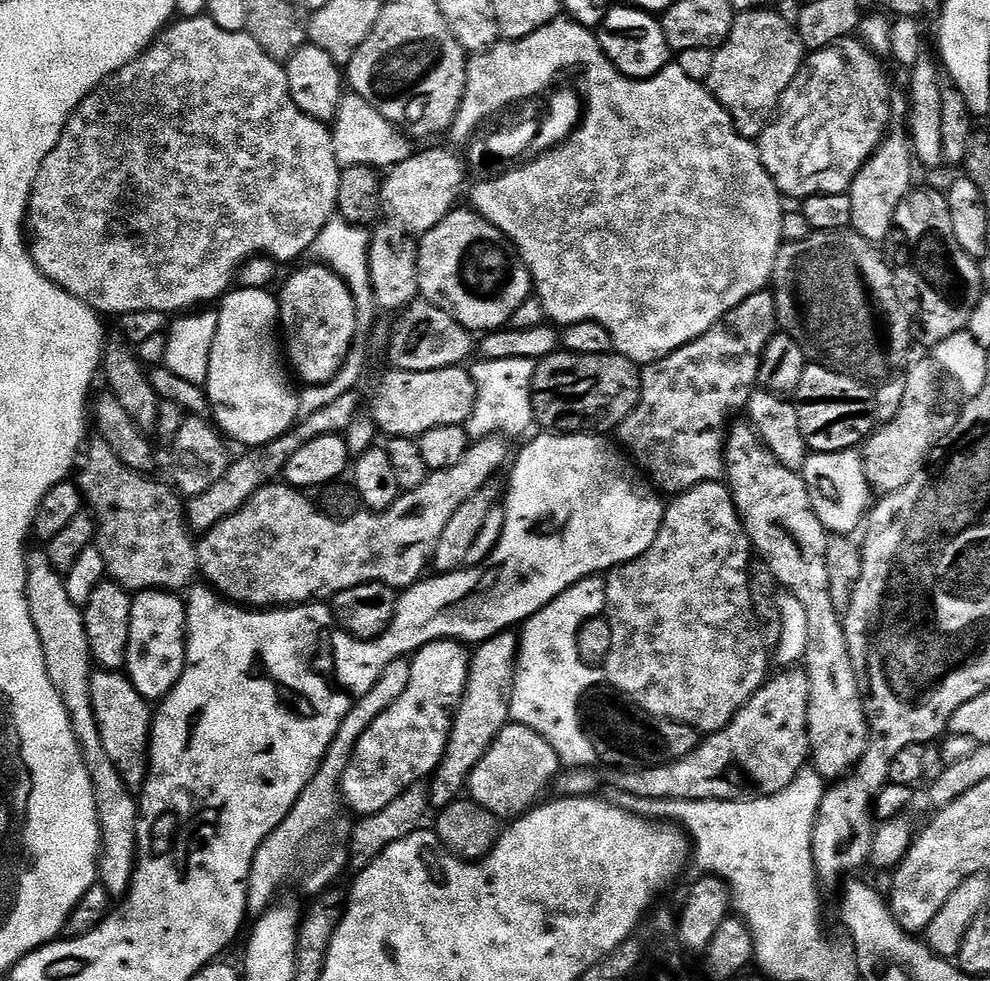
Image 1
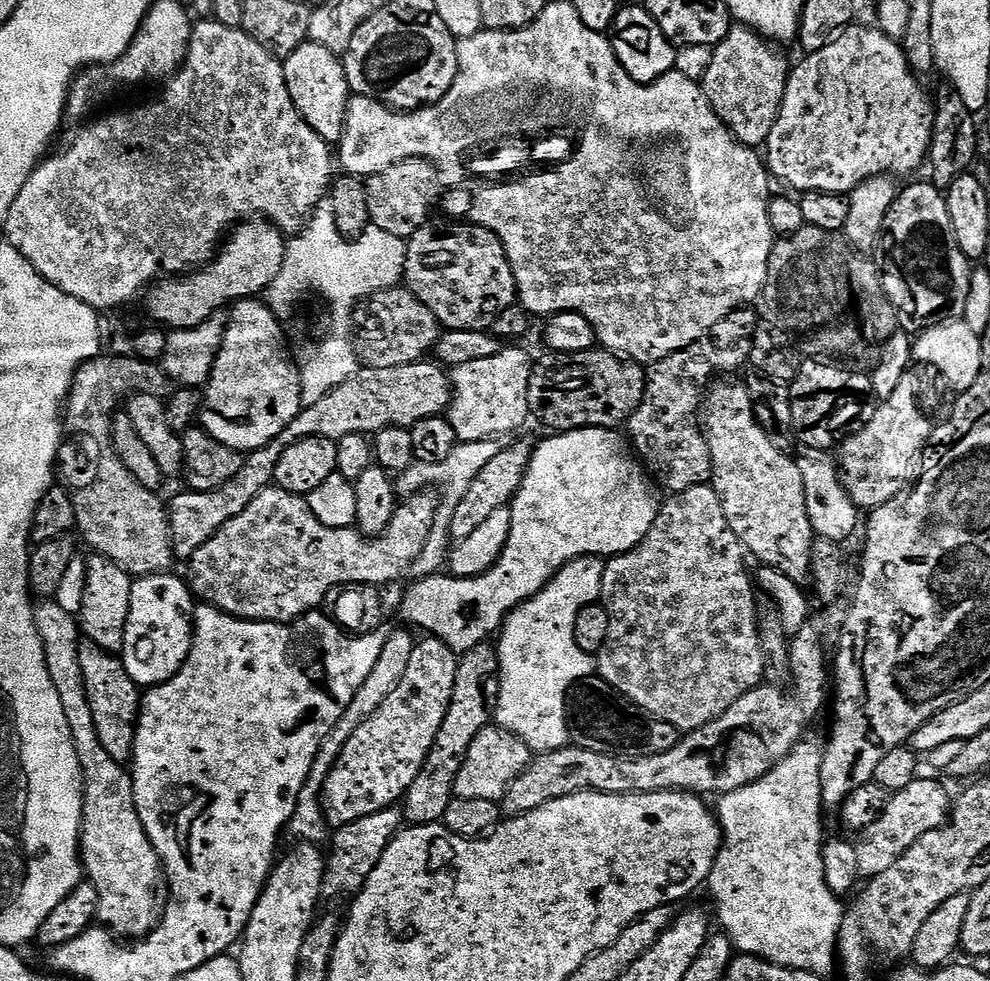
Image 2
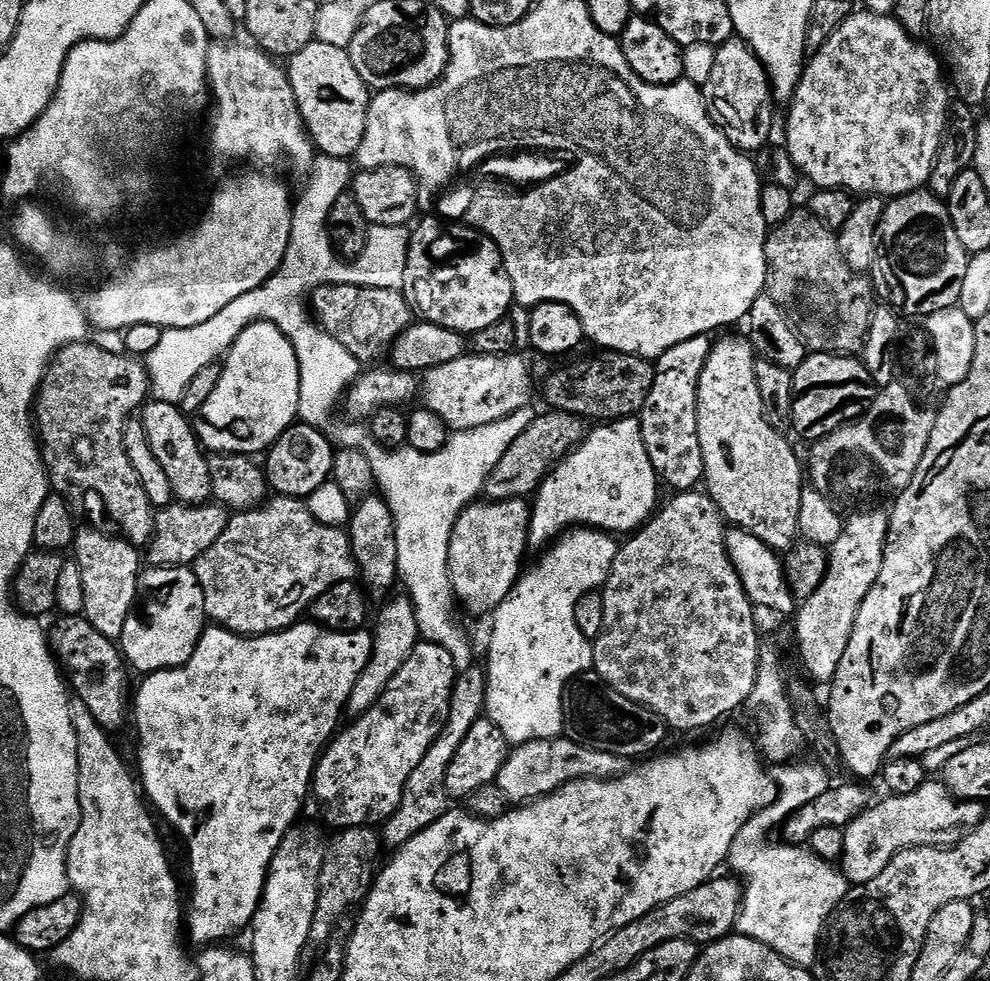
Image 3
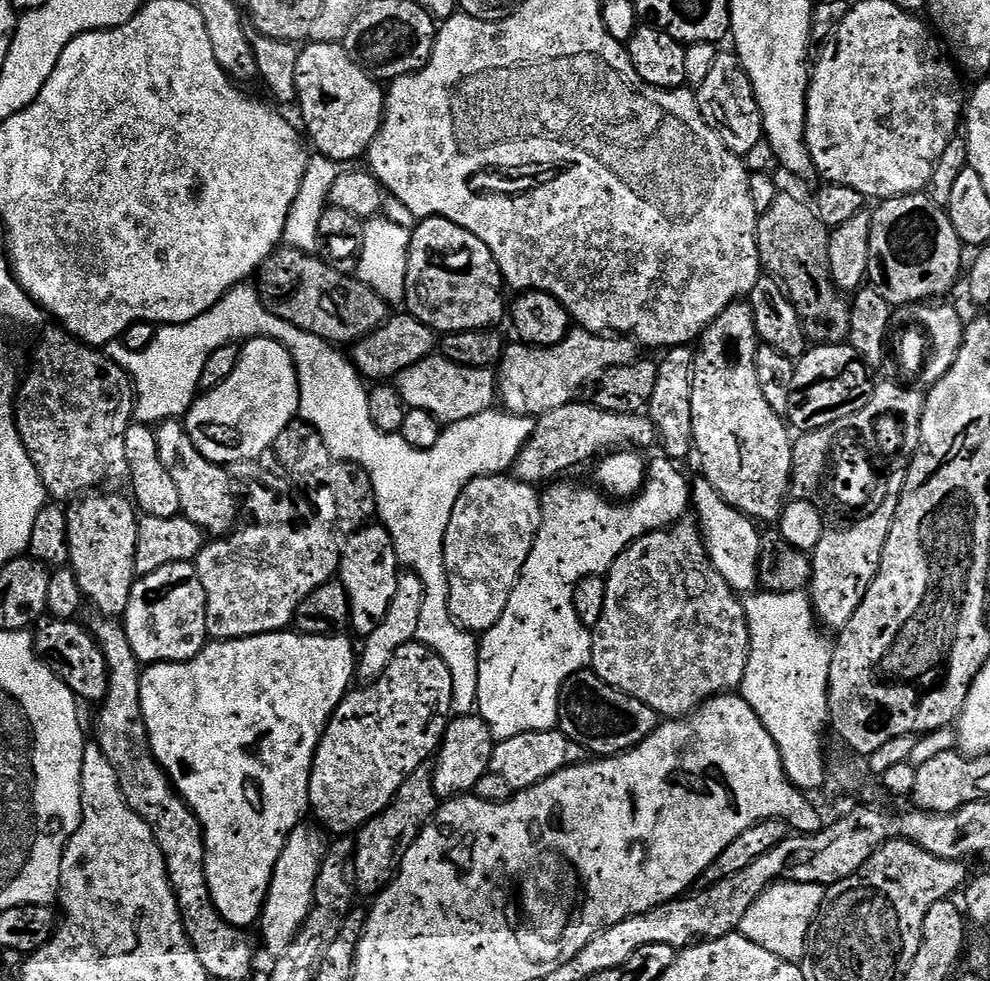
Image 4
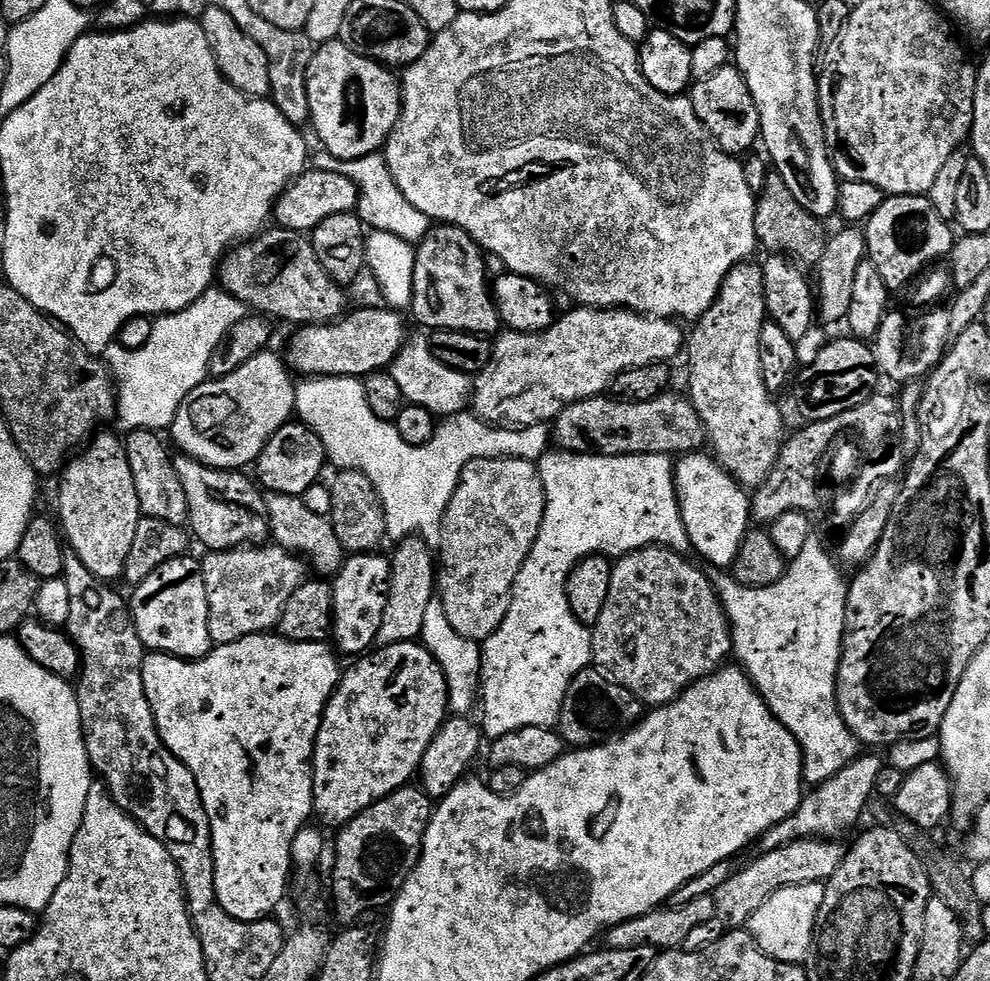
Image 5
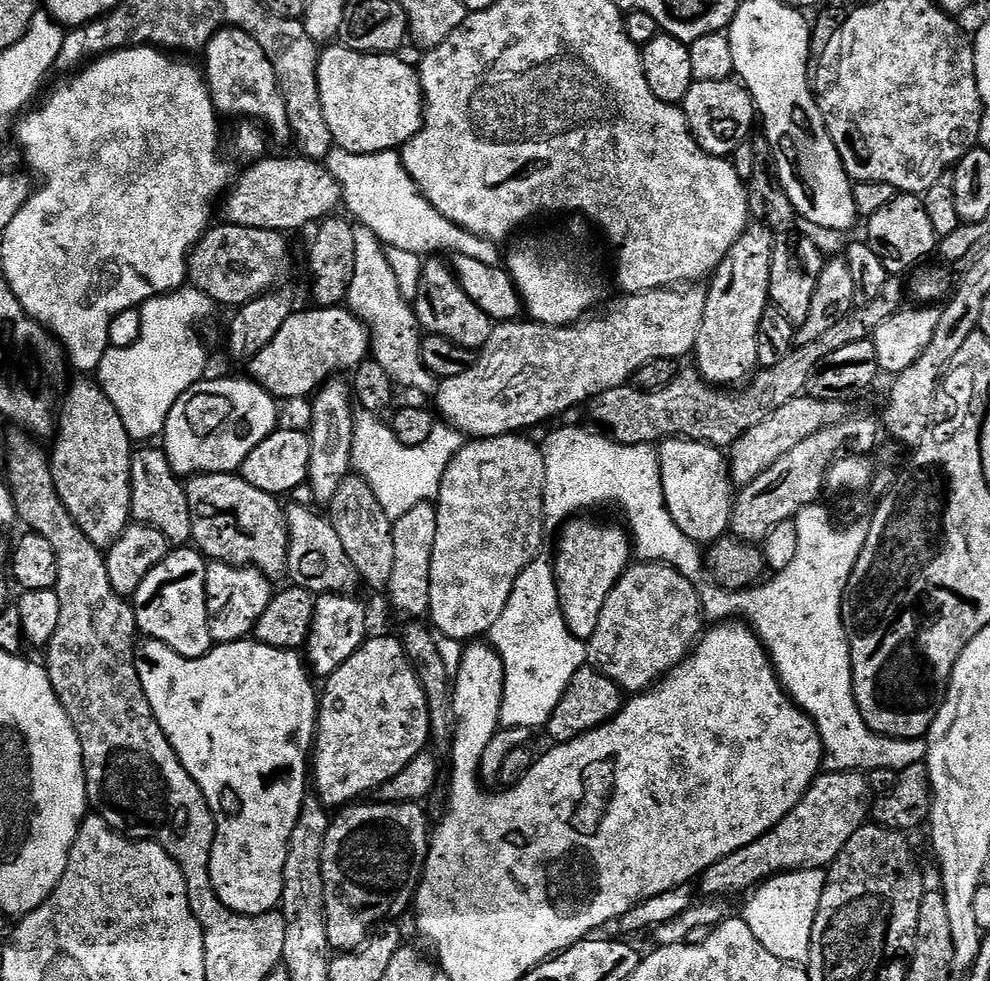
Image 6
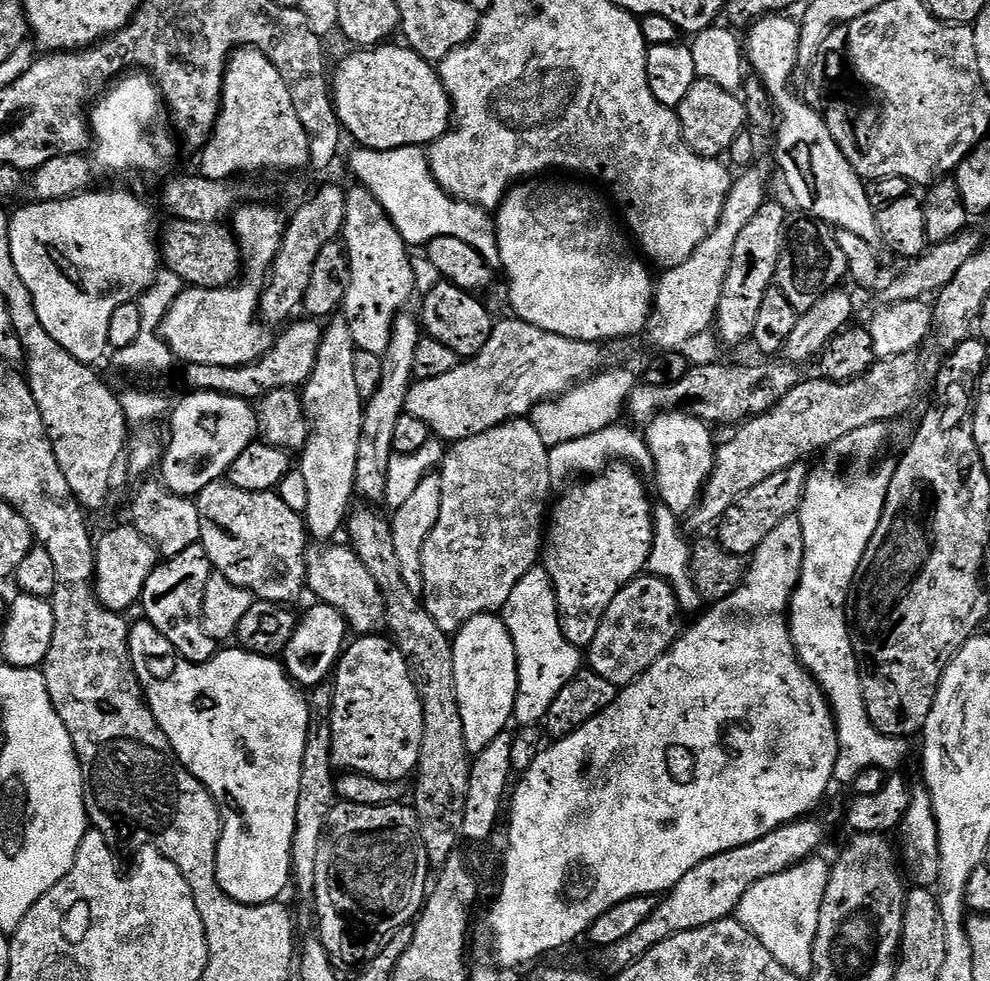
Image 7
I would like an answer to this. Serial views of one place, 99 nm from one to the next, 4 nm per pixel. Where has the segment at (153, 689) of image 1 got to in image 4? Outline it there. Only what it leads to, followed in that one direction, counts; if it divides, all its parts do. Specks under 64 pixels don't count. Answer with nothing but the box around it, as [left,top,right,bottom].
[122,562,210,666]

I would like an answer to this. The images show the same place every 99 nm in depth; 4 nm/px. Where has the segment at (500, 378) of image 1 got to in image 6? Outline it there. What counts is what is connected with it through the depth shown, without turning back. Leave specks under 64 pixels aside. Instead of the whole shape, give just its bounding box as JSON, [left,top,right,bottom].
[347,226,438,393]

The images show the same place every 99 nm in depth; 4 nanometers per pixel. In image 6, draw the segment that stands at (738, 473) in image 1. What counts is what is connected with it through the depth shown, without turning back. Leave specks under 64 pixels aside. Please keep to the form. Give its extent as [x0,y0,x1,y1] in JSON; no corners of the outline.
[694,223,777,386]

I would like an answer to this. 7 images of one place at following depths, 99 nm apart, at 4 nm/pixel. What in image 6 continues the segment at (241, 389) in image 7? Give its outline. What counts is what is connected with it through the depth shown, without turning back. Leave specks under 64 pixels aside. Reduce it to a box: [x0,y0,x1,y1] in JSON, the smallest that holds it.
[247,306,372,401]

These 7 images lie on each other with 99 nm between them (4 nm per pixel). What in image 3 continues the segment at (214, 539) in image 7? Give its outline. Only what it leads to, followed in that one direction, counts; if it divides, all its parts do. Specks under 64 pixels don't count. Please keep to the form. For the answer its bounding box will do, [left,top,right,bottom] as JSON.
[138,399,212,504]

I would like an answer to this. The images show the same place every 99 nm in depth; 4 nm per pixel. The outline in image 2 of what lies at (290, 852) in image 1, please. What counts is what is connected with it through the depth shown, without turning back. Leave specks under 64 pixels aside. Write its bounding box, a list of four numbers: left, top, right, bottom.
[286,632,418,846]

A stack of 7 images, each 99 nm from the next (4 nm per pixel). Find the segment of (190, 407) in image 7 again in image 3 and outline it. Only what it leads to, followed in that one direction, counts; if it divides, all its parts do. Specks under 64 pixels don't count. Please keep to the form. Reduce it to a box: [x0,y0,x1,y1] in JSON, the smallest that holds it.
[194,324,300,454]

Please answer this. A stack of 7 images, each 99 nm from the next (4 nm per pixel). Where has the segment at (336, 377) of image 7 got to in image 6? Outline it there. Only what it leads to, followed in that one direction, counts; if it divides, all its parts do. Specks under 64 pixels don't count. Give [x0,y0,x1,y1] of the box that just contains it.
[308,378,354,505]

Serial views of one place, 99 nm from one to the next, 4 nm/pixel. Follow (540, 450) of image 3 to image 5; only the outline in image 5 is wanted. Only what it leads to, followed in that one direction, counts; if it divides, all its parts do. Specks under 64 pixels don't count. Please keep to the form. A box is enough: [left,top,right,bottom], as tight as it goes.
[550,390,706,457]

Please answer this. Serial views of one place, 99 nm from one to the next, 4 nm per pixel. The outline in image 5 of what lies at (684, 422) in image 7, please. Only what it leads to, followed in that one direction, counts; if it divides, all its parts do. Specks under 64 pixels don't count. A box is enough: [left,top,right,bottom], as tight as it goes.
[674,452,752,570]

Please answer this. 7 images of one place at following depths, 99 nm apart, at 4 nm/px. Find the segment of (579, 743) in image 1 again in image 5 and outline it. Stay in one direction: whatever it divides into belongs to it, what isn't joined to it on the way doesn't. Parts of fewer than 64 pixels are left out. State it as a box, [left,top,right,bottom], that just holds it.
[480,450,690,741]

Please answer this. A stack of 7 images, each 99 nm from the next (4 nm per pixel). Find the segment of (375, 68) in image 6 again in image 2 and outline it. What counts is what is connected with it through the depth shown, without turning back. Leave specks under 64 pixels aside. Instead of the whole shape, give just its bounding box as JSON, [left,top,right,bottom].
[283,42,350,146]

